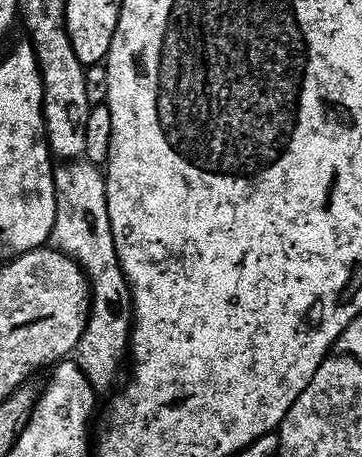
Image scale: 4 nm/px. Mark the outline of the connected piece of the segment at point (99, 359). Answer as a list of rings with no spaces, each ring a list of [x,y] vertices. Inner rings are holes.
[[[70,160],[55,169],[54,187],[56,224],[52,235],[53,249],[68,255],[82,267],[90,280],[92,295],[90,319],[78,345],[76,361],[95,391],[103,392],[113,386],[122,370],[122,361],[125,358],[127,361],[131,353],[134,329],[134,301],[122,271],[122,262],[118,259],[112,224],[108,220],[106,176],[90,160]]]

